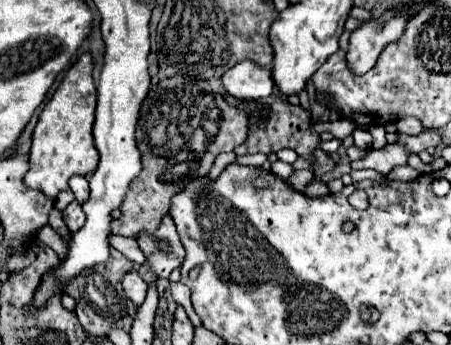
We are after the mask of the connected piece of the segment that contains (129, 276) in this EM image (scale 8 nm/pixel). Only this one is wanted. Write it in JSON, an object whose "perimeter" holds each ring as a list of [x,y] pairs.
{"perimeter":[[[128,271],[128,273],[124,275],[122,287],[124,287],[124,291],[126,291],[126,295],[128,295],[128,299],[130,299],[132,303],[136,303],[138,307],[144,303],[148,285],[142,281],[142,277],[140,277],[136,271]]]}

